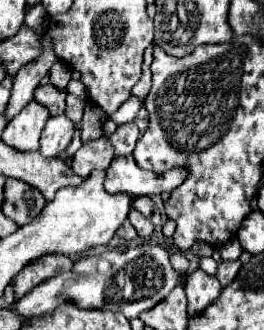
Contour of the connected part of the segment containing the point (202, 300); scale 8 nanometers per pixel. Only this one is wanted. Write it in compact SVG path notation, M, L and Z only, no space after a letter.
M196 270L188 276L188 282L184 286L188 296L188 314L202 314L212 302L218 300L222 286L216 276L208 276L202 270Z

